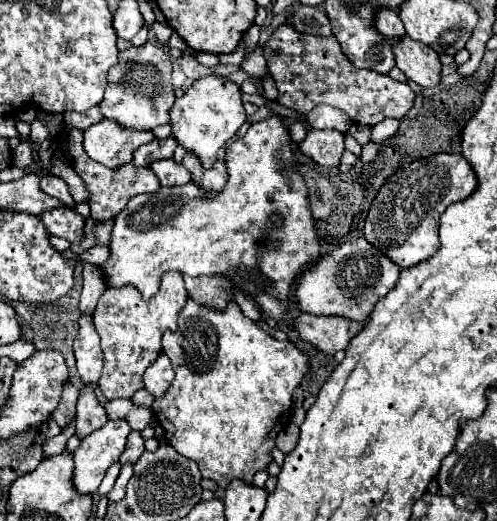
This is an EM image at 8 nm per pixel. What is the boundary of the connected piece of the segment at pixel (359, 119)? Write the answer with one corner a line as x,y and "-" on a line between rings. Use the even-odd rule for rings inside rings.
289,25
277,27
263,47
267,69
279,89
279,103
307,115
313,107
325,103
337,107
353,119
355,125
373,127
383,119
403,119
413,107
415,93
407,83
389,79
389,75
357,69
343,55
335,37
313,37
297,33

